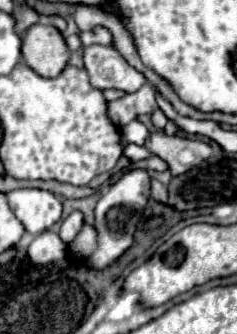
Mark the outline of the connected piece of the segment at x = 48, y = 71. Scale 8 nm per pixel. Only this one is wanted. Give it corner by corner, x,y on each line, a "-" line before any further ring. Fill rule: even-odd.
34,24
24,34
24,62
44,78
56,78
70,60
70,48
54,26

